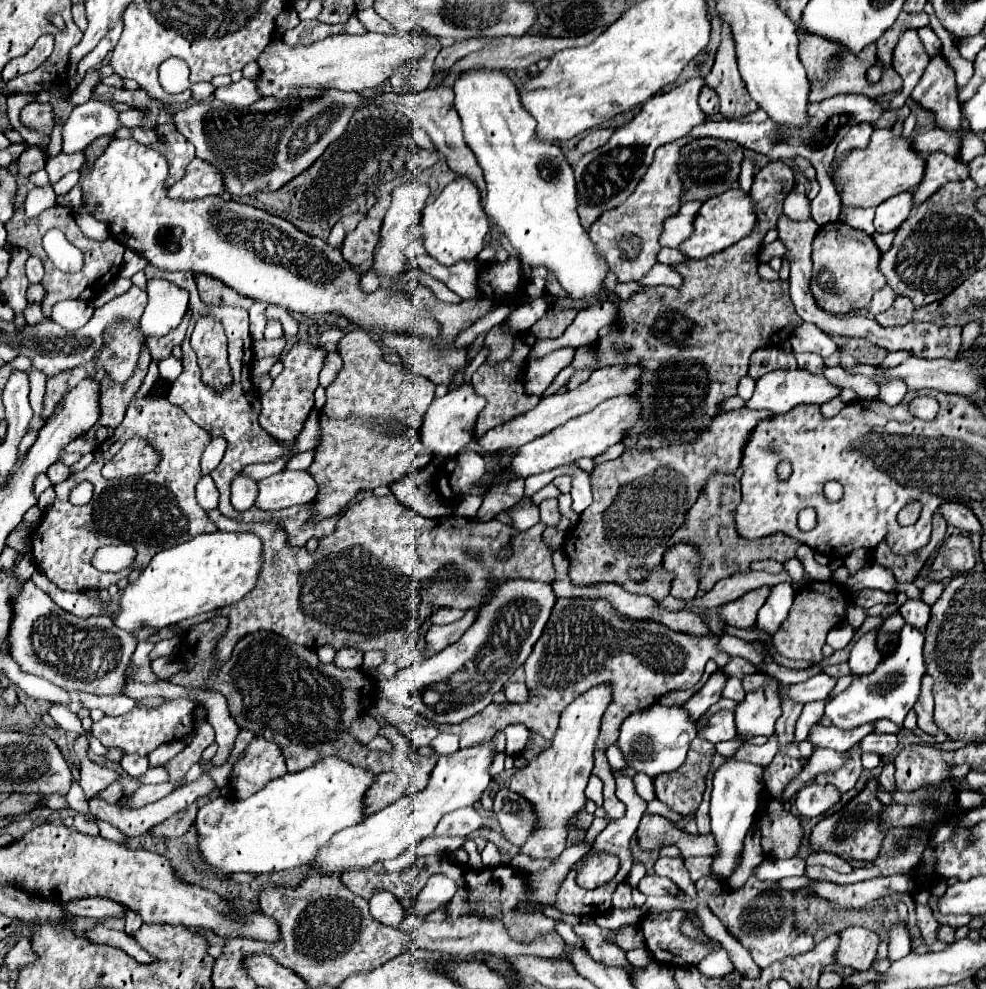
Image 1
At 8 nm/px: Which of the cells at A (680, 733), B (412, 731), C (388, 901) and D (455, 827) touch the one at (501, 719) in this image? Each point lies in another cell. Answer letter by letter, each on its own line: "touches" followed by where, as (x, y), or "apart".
A: touches (629, 714)
B: touches (433, 726)
C: apart
D: apart

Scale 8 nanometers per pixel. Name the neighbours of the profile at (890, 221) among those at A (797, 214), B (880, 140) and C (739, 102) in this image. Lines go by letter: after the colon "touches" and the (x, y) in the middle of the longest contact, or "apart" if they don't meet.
A: apart
B: touches (893, 196)
C: apart

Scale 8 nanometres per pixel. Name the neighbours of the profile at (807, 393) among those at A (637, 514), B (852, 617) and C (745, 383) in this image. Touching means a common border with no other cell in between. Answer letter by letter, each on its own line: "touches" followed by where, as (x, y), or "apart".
A: touches (758, 409)
B: apart
C: touches (753, 391)

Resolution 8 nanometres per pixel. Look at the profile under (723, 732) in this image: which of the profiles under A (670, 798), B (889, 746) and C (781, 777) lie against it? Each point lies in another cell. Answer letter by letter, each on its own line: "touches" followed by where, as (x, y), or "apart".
A: touches (706, 739)
B: apart
C: apart

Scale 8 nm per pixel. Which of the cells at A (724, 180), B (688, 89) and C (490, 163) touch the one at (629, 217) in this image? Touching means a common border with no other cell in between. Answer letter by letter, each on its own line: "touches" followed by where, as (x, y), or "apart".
A: touches (679, 173)
B: touches (638, 180)
C: touches (599, 251)

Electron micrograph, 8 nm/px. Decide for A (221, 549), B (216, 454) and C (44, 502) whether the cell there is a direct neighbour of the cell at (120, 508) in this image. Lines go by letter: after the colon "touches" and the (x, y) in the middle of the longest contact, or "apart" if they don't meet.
A: touches (175, 545)
B: touches (201, 456)
C: touches (53, 501)

